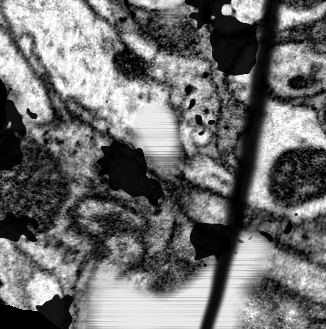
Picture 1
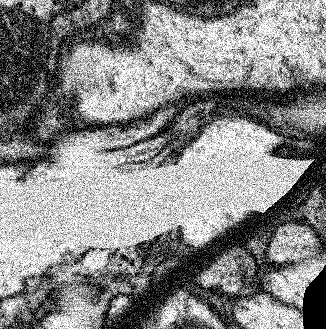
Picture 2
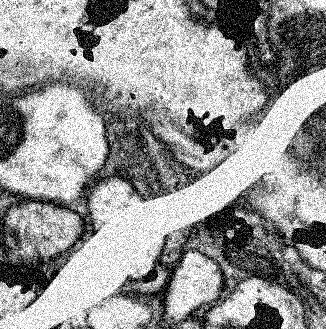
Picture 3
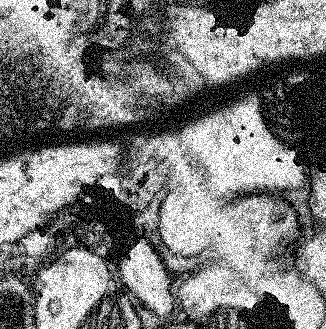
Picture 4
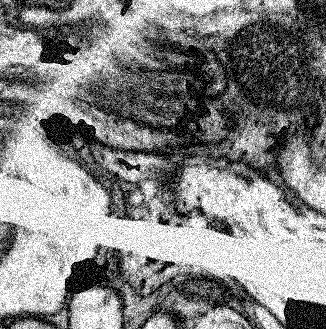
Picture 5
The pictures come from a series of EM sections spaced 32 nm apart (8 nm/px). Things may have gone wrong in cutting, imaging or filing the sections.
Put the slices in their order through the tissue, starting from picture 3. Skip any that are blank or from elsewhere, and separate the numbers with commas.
3, 2, 4, 5, 1

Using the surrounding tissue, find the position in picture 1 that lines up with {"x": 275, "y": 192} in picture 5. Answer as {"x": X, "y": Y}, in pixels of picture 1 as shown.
{"x": 55, "y": 83}

